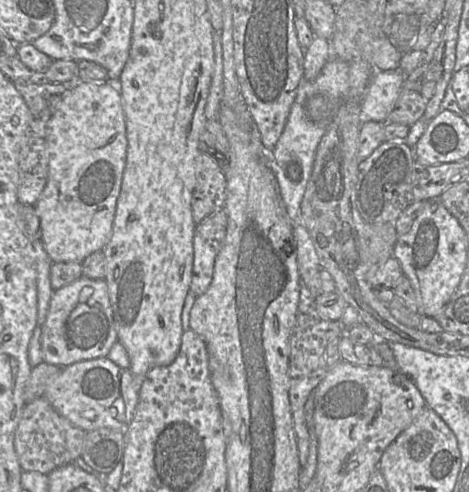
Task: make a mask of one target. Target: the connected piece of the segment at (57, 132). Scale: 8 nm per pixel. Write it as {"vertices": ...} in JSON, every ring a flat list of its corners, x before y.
{"vertices":[[81,81,75,88,62,94,51,112,51,117,47,123,45,140,47,142,48,178,34,207,40,219,41,242,52,262,76,262,81,264,90,254,102,251,112,235,116,203,120,193,127,154,126,123,119,88,112,82]]}

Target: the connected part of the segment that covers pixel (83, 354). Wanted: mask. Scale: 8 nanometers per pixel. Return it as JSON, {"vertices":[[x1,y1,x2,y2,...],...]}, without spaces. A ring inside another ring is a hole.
{"vertices":[[82,276,54,290,41,332,44,362,67,367,76,362,107,357,117,341,113,310,104,279,93,280]]}

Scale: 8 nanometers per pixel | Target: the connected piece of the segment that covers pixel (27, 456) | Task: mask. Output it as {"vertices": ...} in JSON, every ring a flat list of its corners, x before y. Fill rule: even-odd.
{"vertices":[[45,397,27,402,18,423,14,446,22,471,49,474,54,469,72,463,83,451,86,432,62,417]]}

